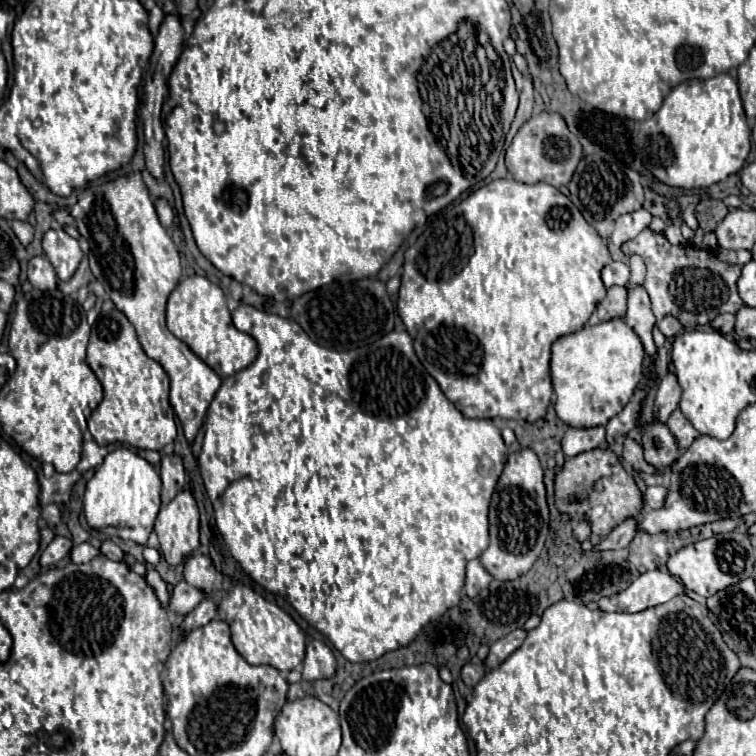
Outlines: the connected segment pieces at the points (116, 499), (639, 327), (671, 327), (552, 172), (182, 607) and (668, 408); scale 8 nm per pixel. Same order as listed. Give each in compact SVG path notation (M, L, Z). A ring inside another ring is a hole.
M116 448L104 458L102 466L86 484L84 492L86 522L102 534L132 540L136 544L146 544L154 528L154 520L160 512L160 490L162 490L160 474L148 460L140 458L136 452L128 448Z
M642 286L628 288L628 314L626 314L626 324L632 326L632 330L640 336L644 350L648 356L656 352L654 340L652 340L652 326L656 318L650 310L650 298Z
M666 316L658 326L660 326L660 332L662 332L666 338L676 336L676 334L680 334L680 330L682 330L682 324L680 324L678 318L674 318L674 316Z
M542 112L532 116L514 136L510 148L506 150L506 168L512 172L514 180L524 184L546 182L552 186L568 184L582 156L580 142L568 130L566 122L554 112Z
M182 580L180 584L174 586L174 592L170 596L170 612L188 614L198 606L198 602L202 602L204 598L210 598L210 596L212 596L212 592L202 594L202 590L194 588L194 586L190 586L188 582Z
M666 374L660 380L660 386L656 390L656 400L654 400L654 420L656 422L666 424L666 418L670 418L670 414L680 404L680 394L682 394L682 388L676 382L676 376Z

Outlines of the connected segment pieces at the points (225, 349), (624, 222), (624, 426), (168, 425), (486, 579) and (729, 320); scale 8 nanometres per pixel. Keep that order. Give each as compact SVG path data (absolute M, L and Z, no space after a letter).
M186 276L168 296L166 306L168 330L180 338L198 358L202 358L220 378L236 374L254 362L258 348L252 336L236 330L232 324L226 296L220 286L212 284L204 276Z
M644 208L630 212L630 214L622 214L622 218L618 218L618 222L616 222L616 228L614 228L610 240L616 246L622 246L624 242L636 238L644 228L648 228L650 220L652 220L652 214Z
M638 390L638 392L634 394L634 398L626 404L626 408L606 424L606 432L608 432L610 436L628 434L628 432L636 426L636 420L638 420L638 414L640 414L640 404L642 404L644 400L646 400L646 392L644 392L644 390Z
M114 308L96 318L86 360L104 386L104 400L88 420L88 430L100 446L120 442L142 450L162 450L176 440L178 428L174 408L168 400L168 374L158 362L146 356L134 326L120 310Z
M478 558L466 564L466 594L470 598L474 598L480 590L484 590L490 584L490 580L492 576L488 574L488 570L482 566Z
M720 314L710 326L716 328L718 332L722 332L722 334L732 334L734 332L734 322L736 322L734 314Z

